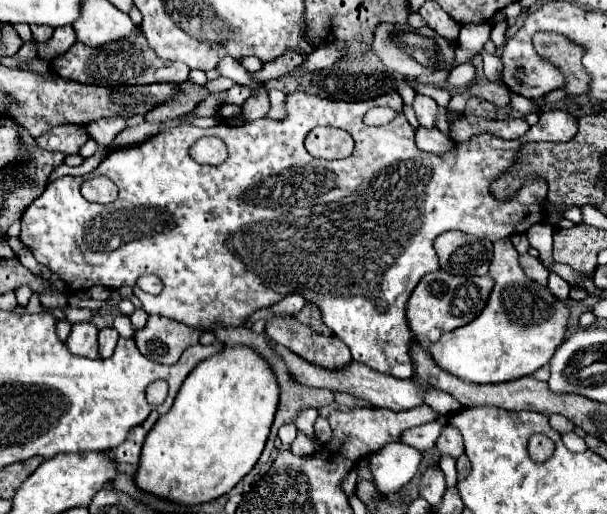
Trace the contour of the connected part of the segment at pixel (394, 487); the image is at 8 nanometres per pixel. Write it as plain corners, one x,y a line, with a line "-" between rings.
391,442
383,446
369,458
373,486
381,498
399,492
417,472
421,462
421,452
403,444

